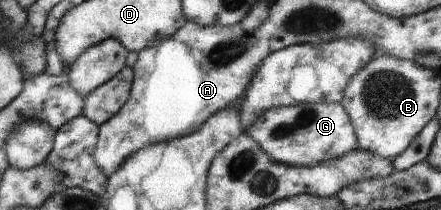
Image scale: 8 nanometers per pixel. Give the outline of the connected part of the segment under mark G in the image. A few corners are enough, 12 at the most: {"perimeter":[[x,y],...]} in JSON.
{"perimeter":[[332,102],[265,111],[245,132],[272,161],[317,166],[358,147]]}

